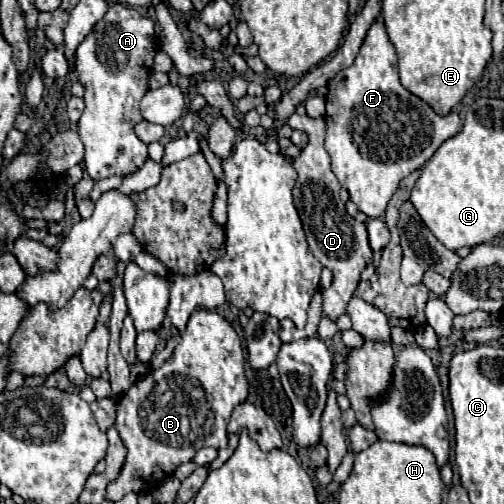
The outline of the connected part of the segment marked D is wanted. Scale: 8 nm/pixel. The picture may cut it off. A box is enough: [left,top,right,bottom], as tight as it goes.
[288,114,372,322]

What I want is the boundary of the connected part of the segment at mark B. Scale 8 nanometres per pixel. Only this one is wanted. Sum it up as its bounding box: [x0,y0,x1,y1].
[106,310,248,502]

